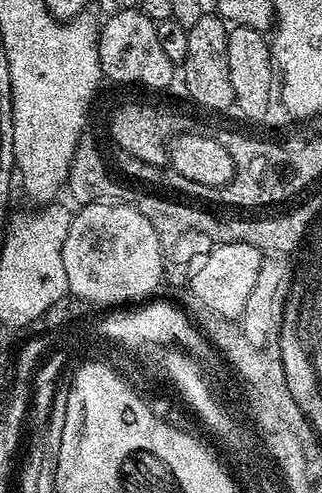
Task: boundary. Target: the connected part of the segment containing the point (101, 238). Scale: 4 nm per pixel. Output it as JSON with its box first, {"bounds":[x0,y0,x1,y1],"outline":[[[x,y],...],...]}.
{"bounds":[64,202,163,306],"outline":[[[99,202],[88,204],[73,213],[68,226],[68,238],[64,238],[64,274],[68,274],[68,292],[78,297],[87,305],[114,304],[110,306],[130,306],[135,302],[145,301],[153,297],[158,283],[163,283],[162,251],[160,238],[156,238],[156,230],[152,230],[152,222],[136,210],[133,203],[114,204],[118,202]]]}

